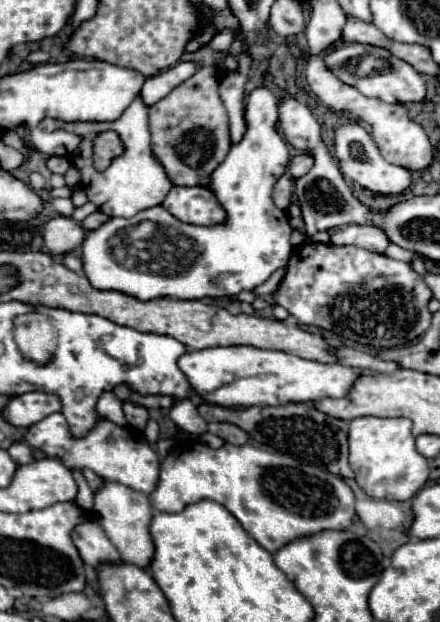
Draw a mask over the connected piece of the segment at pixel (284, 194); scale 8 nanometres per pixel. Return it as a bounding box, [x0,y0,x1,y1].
[272,176,292,210]

